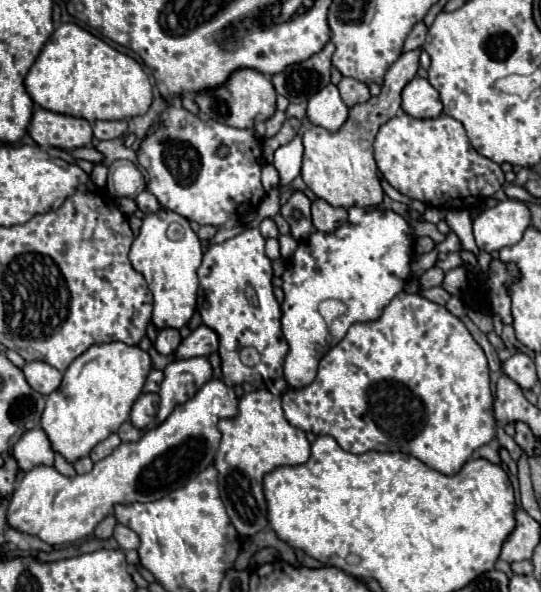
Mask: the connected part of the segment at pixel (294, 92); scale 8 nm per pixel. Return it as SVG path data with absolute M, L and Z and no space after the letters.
M328 43L320 53L310 59L286 67L282 73L272 77L278 95L284 95L290 103L304 103L314 93L330 83L330 57L334 53L334 43Z

